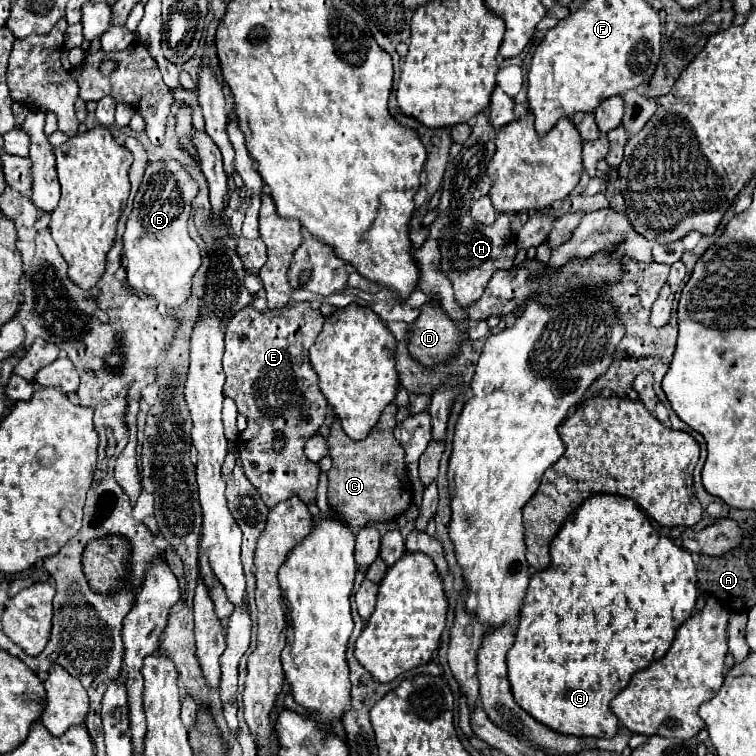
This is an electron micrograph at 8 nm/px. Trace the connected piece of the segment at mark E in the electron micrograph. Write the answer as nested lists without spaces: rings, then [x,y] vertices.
[[[309,302],[289,304],[281,310],[265,310],[259,312],[253,306],[243,308],[235,314],[225,330],[225,354],[223,354],[223,368],[225,368],[225,386],[223,394],[233,398],[237,404],[239,414],[247,416],[247,430],[239,436],[237,448],[239,458],[243,464],[243,472],[247,480],[259,490],[263,502],[273,508],[275,504],[289,500],[291,496],[299,496],[305,504],[315,502],[317,484],[319,484],[319,466],[309,462],[303,454],[305,442],[317,434],[323,426],[327,400],[317,386],[317,374],[309,364],[309,348],[315,342],[317,334],[325,316],[311,308]]]

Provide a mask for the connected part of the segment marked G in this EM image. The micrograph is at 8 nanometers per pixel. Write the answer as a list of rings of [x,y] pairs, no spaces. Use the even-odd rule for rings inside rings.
[[[595,494],[595,496],[587,498],[581,504],[581,508],[577,508],[565,520],[563,528],[555,536],[555,540],[551,544],[551,566],[541,572],[535,572],[529,580],[527,592],[523,596],[521,612],[519,612],[519,626],[517,626],[517,634],[515,634],[515,644],[507,652],[509,684],[511,684],[511,692],[515,696],[515,702],[525,712],[529,712],[537,722],[547,724],[551,730],[555,730],[559,734],[571,734],[571,736],[579,736],[579,738],[585,738],[585,736],[611,738],[611,736],[615,736],[619,730],[619,720],[611,712],[609,702],[629,684],[629,680],[635,672],[649,668],[651,662],[665,656],[665,652],[669,650],[669,646],[675,638],[677,628],[693,614],[693,608],[695,608],[699,597],[693,558],[687,550],[675,546],[671,540],[649,540],[649,536],[653,532],[655,532],[653,520],[647,516],[647,512],[643,512],[635,504],[635,500],[623,498],[623,496],[613,496],[613,494]]]

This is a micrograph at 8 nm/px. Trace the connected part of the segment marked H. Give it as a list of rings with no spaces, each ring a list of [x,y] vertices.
[[[499,214],[495,224],[483,226],[471,220],[471,216],[463,216],[459,224],[449,226],[443,232],[441,240],[441,272],[451,280],[455,300],[461,306],[469,306],[483,294],[487,282],[497,270],[509,270],[513,266],[517,254],[515,236],[509,230],[509,216]]]

